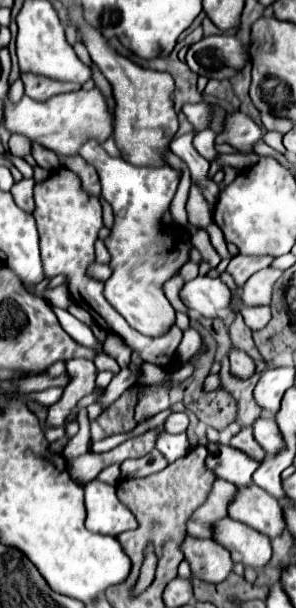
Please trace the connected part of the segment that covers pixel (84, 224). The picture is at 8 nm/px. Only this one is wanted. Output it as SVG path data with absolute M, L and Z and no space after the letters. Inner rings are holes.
M59 166L43 182L35 184L35 212L33 212L33 216L35 216L37 228L39 228L41 258L43 258L45 276L47 278L57 276L57 274L67 276L69 278L69 292L73 294L75 302L79 306L87 308L93 314L93 318L99 322L99 326L101 326L101 318L103 318L107 324L107 330L121 336L129 348L139 350L139 354L145 362L159 364L159 366L167 368L173 360L173 354L181 342L183 332L177 326L173 326L167 334L163 334L159 338L141 336L137 330L133 330L129 324L125 324L123 316L117 314L117 310L113 310L111 304L105 300L103 282L89 278L85 272L87 264L95 262L93 244L97 240L97 232L103 228L99 198L93 194L87 194L83 190L81 180L75 172L71 172L65 166Z

